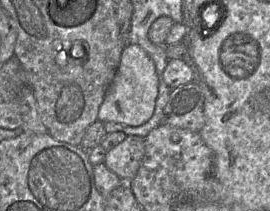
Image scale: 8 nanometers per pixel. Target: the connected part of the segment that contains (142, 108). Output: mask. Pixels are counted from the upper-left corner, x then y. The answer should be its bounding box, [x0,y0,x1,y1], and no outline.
[98,43,158,126]

